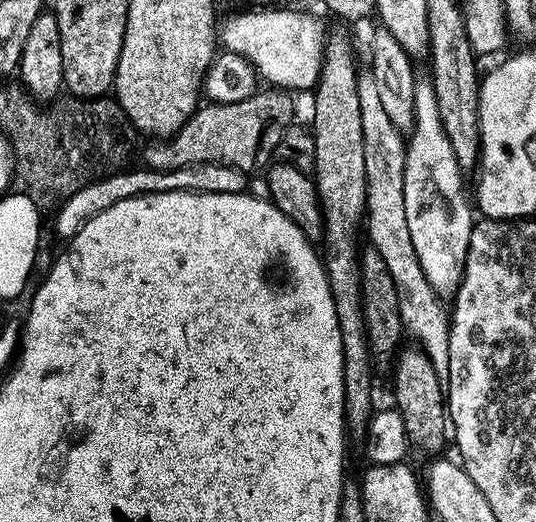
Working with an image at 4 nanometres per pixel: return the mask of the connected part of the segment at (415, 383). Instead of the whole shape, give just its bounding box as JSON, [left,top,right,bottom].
[395,347,451,455]

